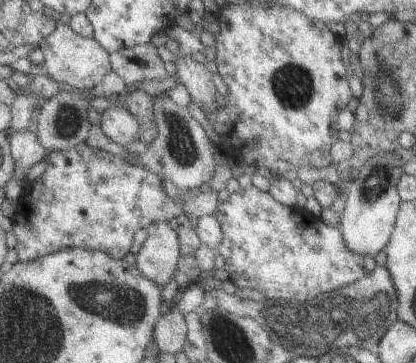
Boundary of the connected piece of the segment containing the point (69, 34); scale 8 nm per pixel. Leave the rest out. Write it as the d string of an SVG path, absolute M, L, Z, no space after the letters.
M57 22L56 27L38 44L38 47L43 53L41 73L71 88L88 91L98 85L110 71L107 51L104 51L92 37L79 36L67 25Z

